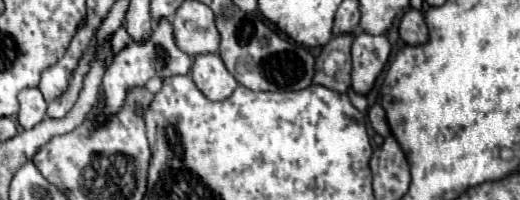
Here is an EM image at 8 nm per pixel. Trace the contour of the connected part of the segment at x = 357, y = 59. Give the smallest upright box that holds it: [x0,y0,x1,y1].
[351,32,391,94]

